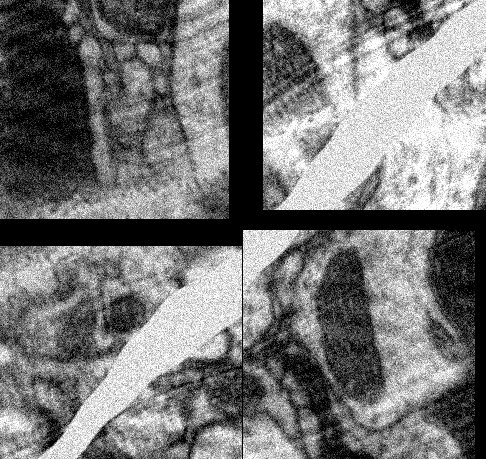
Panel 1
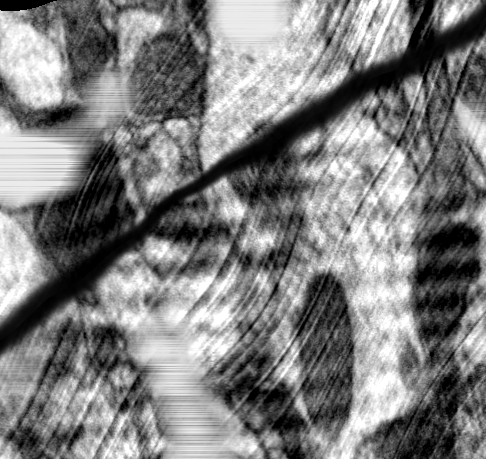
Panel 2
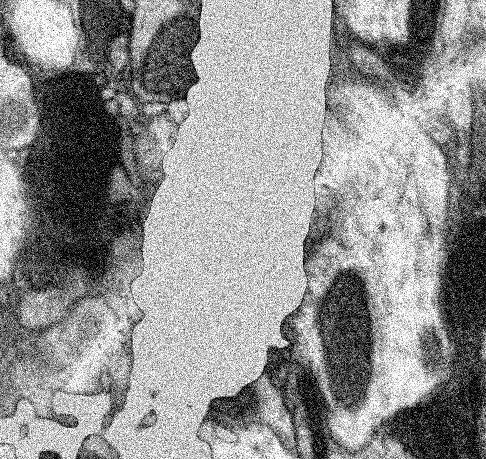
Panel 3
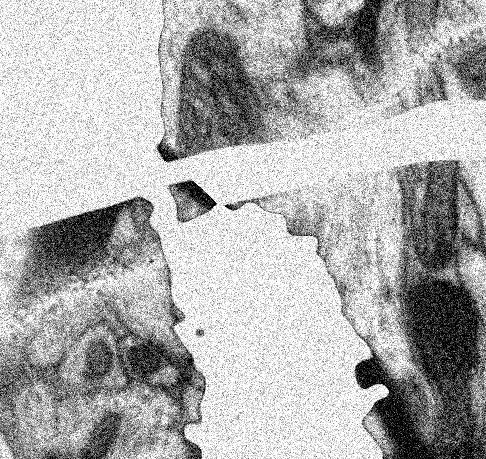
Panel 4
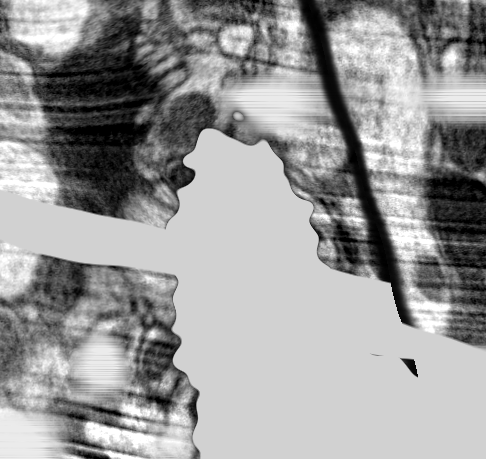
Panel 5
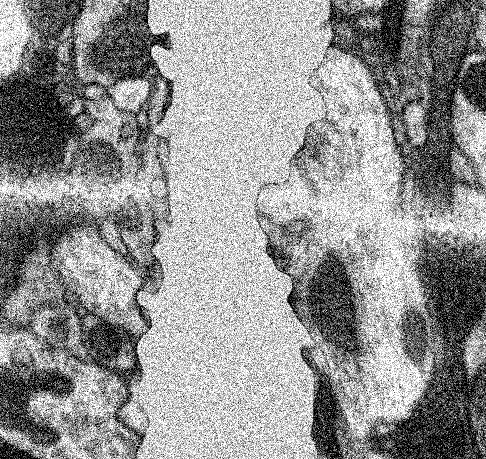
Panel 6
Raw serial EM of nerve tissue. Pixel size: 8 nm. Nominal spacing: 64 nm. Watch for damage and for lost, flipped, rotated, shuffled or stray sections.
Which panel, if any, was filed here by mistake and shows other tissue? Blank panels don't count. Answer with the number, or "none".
none

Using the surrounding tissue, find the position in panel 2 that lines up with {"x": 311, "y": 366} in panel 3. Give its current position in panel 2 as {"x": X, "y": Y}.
{"x": 286, "y": 383}

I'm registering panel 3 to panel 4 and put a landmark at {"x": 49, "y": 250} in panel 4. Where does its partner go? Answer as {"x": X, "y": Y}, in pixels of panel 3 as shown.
{"x": 41, "y": 205}

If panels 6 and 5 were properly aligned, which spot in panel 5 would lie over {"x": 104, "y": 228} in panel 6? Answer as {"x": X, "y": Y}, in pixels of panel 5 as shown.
{"x": 158, "y": 190}

